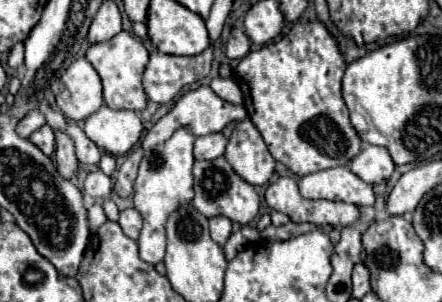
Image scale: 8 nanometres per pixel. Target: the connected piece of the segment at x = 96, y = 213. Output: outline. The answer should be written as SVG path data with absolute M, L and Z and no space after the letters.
M95 203L93 207L89 207L89 229L91 229L91 233L95 233L105 221L107 221L107 217L105 217L101 203Z

